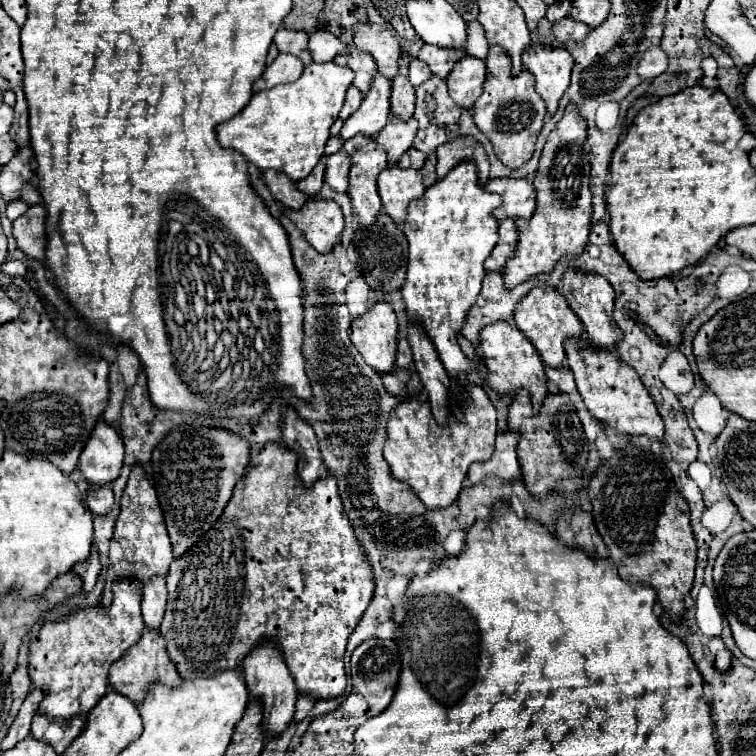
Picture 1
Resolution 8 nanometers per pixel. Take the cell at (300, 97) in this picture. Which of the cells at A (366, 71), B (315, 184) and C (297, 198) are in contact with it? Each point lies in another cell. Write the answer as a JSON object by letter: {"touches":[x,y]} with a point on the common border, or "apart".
{"A":{"touches":[347,67]},"B":{"touches":[311,172]},"C":{"touches":[281,171]}}

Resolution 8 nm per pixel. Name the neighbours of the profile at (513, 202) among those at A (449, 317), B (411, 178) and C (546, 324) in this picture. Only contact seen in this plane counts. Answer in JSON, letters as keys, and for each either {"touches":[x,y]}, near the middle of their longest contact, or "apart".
{"A":{"touches":[498,205]},"B":"apart","C":"apart"}

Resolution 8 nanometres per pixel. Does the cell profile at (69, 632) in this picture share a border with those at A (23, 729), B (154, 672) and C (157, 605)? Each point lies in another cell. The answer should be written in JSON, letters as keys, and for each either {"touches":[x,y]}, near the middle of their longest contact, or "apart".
{"A":{"touches":[43,696]},"B":{"touches":[121,657]},"C":{"touches":[140,604]}}

